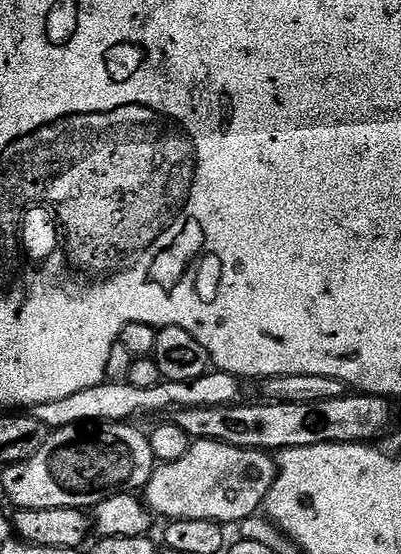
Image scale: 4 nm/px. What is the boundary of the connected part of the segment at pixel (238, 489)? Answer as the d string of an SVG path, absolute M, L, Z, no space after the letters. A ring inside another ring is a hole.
M210 439L190 442L187 453L179 461L154 466L153 476L143 488L143 502L154 516L162 515L165 521L215 521L222 525L239 525L245 519L252 519L262 510L267 493L277 476L277 464L272 454L252 451L235 445L227 445Z

